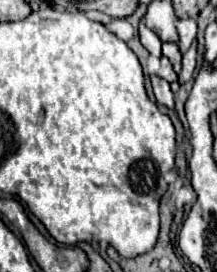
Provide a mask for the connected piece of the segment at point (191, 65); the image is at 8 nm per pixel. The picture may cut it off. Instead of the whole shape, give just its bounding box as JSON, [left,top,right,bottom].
[180,39,198,83]

